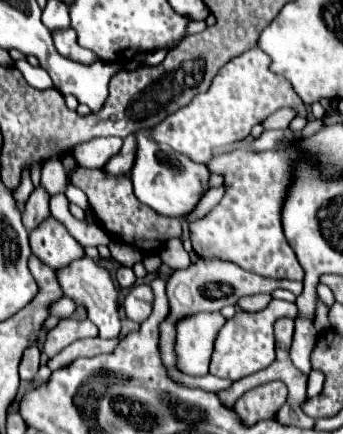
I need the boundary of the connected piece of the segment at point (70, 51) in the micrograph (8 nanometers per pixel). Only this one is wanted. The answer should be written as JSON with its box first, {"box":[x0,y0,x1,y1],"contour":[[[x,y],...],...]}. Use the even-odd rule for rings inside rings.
{"box":[53,29,97,63],"contour":[[[61,29],[61,31],[53,31],[53,45],[57,49],[59,55],[67,57],[67,59],[73,59],[73,61],[79,61],[79,63],[93,63],[97,57],[91,53],[91,51],[85,51],[83,47],[77,45],[77,35],[73,29]]]}

